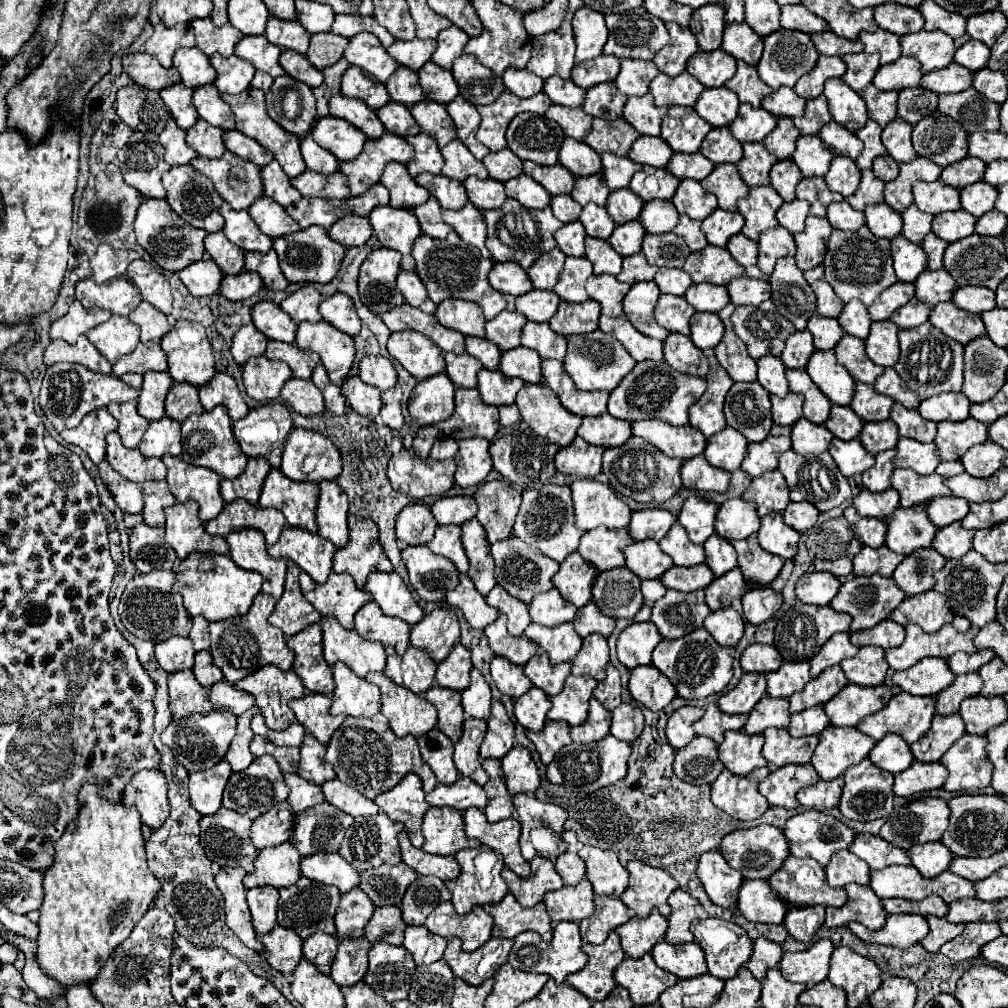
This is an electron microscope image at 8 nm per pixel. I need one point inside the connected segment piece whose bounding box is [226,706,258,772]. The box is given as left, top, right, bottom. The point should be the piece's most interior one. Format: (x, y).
(239, 755)

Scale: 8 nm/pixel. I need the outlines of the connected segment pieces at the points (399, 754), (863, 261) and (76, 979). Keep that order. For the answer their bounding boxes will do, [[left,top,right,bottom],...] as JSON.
[[326,714,436,800],[822,226,898,306],[38,784,158,986]]

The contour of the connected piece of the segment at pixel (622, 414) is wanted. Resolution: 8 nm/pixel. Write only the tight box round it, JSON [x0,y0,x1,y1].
[608,362,706,426]

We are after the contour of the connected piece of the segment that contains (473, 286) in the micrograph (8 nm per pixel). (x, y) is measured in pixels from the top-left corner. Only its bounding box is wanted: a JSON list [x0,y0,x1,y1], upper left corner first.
[412,230,506,320]

